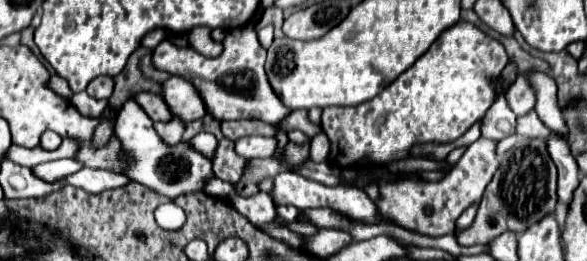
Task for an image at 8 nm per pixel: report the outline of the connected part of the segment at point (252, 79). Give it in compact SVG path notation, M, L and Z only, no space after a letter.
M253 23L243 25L243 29L233 29L223 39L223 53L215 59L197 53L193 47L179 47L169 39L161 41L153 51L153 63L157 69L169 71L173 75L181 75L191 81L211 113L219 121L231 119L261 119L267 123L279 123L291 111L281 103L281 99L273 93L267 75L265 75L265 49L257 39L257 31Z

